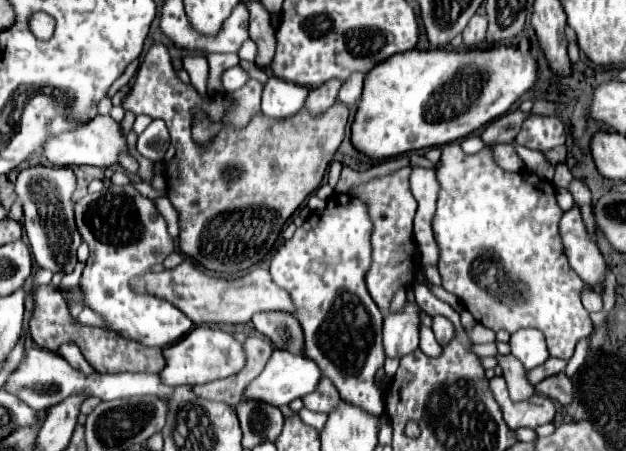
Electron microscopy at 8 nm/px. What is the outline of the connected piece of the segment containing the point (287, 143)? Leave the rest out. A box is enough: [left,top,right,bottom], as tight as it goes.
[124,44,348,276]

